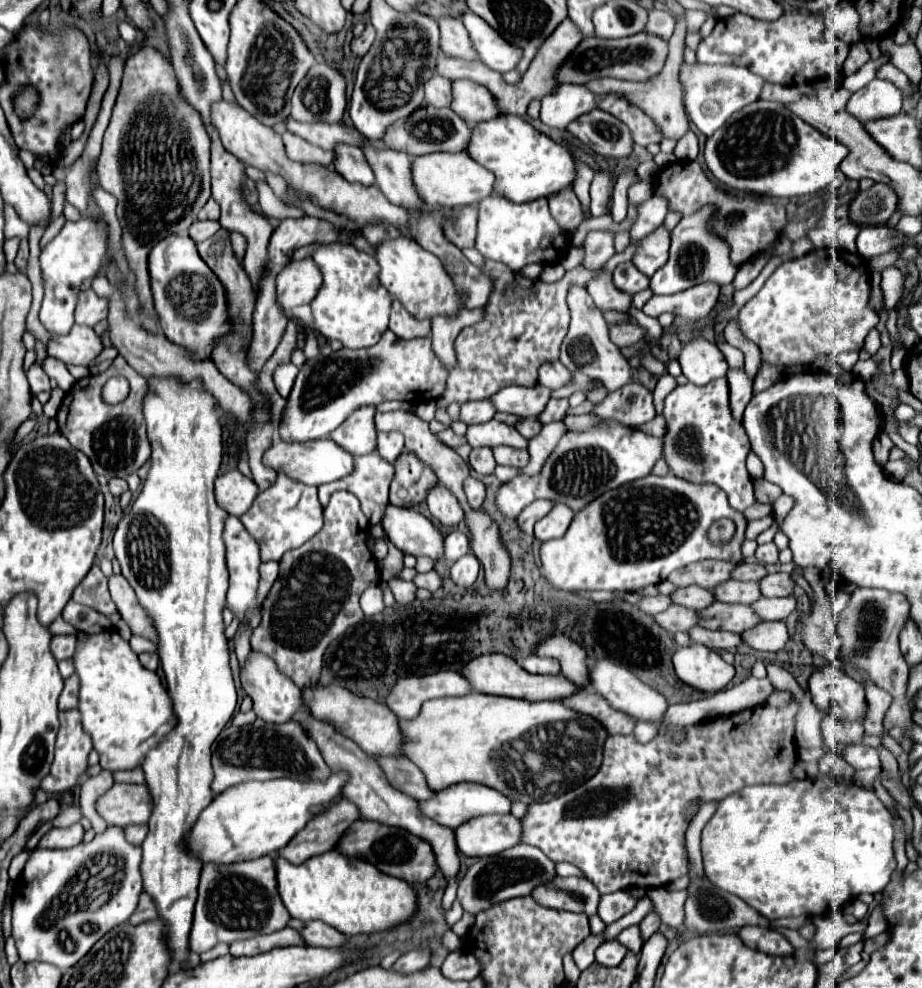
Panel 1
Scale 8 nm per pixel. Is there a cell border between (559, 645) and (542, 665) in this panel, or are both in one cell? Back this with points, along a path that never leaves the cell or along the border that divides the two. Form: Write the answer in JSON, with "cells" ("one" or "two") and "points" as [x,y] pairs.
{"cells":"two","points":[[536,653],[538,656],[541,657],[555,658],[556,660],[558,660],[559,665],[561,666],[561,673]]}

